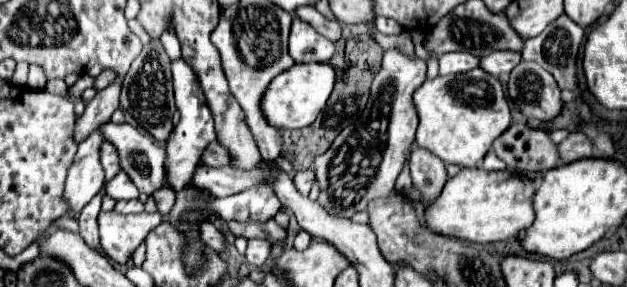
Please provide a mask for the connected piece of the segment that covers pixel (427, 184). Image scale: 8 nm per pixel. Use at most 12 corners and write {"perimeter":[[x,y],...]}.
{"perimeter":[[418,146],[410,156],[422,202],[436,198],[448,178],[446,164]]}

